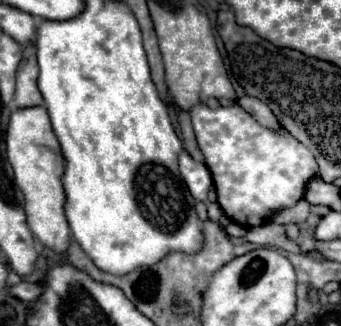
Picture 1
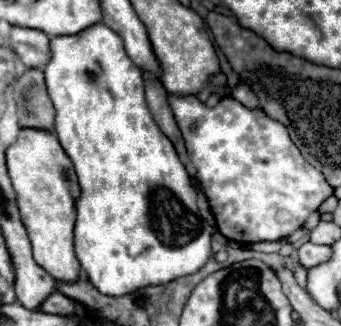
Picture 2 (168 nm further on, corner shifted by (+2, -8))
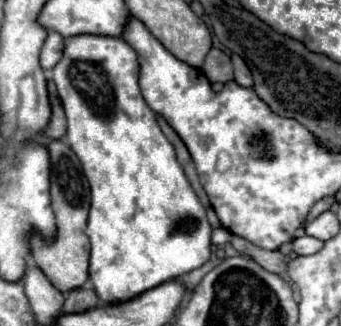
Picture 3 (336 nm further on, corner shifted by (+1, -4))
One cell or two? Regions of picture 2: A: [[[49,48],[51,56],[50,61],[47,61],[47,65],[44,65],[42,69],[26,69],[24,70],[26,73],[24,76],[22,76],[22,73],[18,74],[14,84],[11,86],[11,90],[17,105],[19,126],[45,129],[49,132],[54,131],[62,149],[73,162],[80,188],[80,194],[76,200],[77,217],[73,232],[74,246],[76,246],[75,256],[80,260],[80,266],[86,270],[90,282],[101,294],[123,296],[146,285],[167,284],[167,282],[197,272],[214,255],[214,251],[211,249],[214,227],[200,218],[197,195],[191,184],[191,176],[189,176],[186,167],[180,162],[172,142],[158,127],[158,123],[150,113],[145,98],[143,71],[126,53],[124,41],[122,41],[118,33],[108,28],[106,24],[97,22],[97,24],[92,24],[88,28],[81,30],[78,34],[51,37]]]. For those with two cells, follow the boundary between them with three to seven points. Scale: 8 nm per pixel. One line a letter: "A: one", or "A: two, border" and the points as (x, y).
A: two, border (42, 69), (47, 96), (54, 109), (53, 130)

